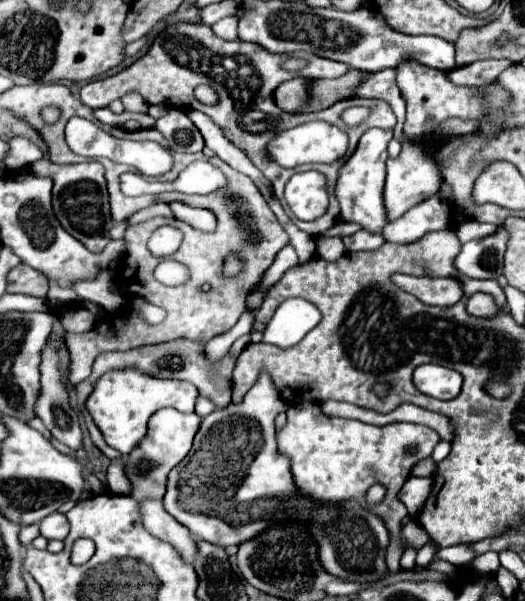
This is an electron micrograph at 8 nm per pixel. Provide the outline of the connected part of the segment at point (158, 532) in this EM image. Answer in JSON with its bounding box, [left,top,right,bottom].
[139,499,196,563]

